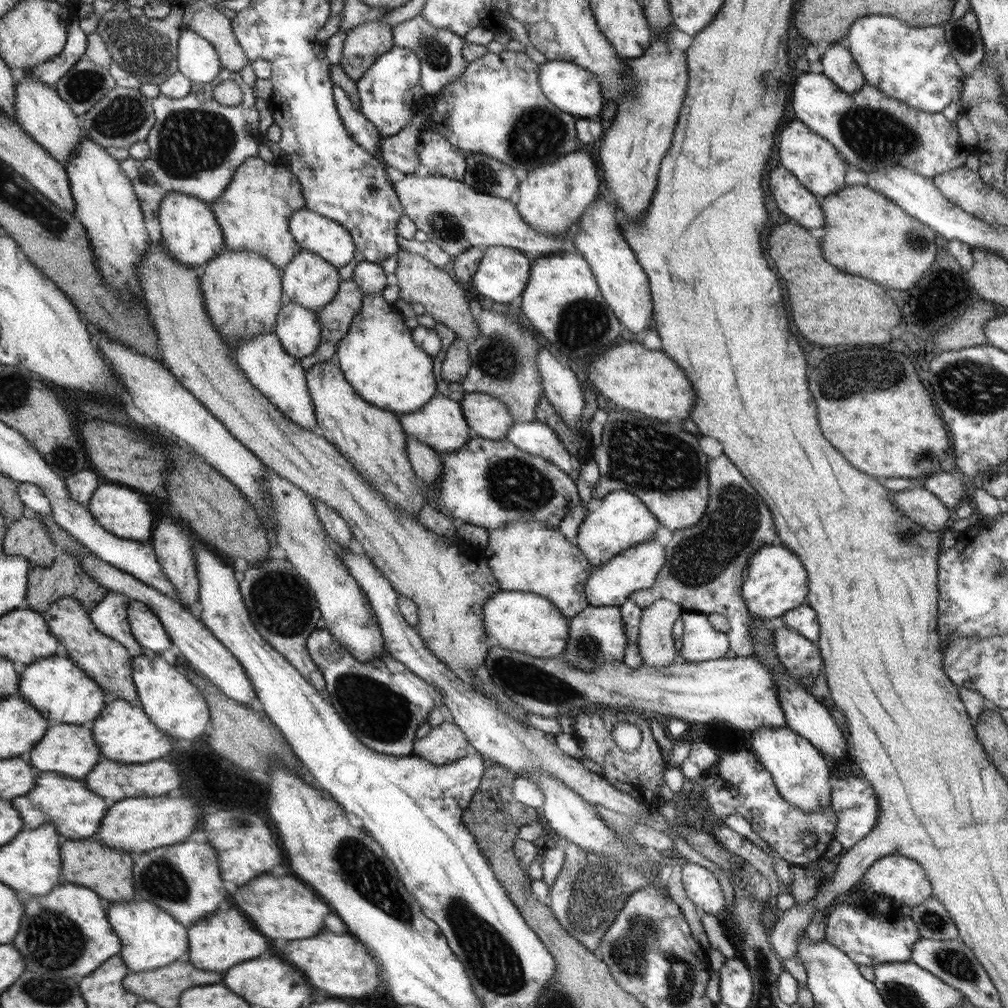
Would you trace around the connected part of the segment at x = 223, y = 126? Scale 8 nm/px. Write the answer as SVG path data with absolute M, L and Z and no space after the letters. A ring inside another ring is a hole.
M193 83L188 96L174 99L160 93L151 99L155 112L155 125L150 129L146 142L151 150L151 155L141 161L126 158L120 161L125 175L130 177L133 188L136 190L136 199L140 201L140 209L144 215L144 223L152 241L161 239L160 214L161 202L171 192L181 192L188 196L196 196L202 202L211 204L224 194L226 187L236 174L236 170L248 159L248 156L258 157L258 110L254 105L256 96L252 88L244 86L243 101L238 106L224 106L214 100L212 89L214 84Z

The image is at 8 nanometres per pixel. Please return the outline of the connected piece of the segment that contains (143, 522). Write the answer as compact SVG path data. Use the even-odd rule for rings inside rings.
M100 484L86 507L93 513L93 517L102 525L102 528L106 529L106 532L114 533L114 536L122 539L148 542L154 514L152 514L152 506L144 500L142 494L136 494L134 490L126 486Z

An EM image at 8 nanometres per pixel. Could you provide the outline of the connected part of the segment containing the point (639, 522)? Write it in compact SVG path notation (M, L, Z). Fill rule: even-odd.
M626 490L612 491L605 497L601 497L580 523L577 548L585 554L591 565L603 566L635 544L653 539L656 536L658 523L660 522L657 517L650 512L649 507L640 497Z

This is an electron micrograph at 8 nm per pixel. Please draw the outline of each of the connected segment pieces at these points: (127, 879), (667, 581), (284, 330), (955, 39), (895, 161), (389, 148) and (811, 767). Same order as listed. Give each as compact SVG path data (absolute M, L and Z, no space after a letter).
M95 837L83 840L63 838L61 845L62 881L69 884L90 888L104 900L112 902L128 902L136 896L132 884L134 856L130 852L114 850L102 844Z
M722 454L718 458L709 459L708 477L710 481L710 502L705 511L705 516L695 526L673 532L672 539L665 546L668 558L665 560L665 566L662 567L653 587L634 591L629 598L642 609L657 600L668 599L682 605L684 611L696 611L706 615L709 612L715 612L716 615L726 616L731 622L731 629L727 634L730 636L730 652L734 652L736 657L750 657L753 651L749 623L751 614L743 596L742 570L760 548L769 544L780 545L781 538L776 534L774 520L772 520L768 506L756 494L756 490L748 484L748 480L740 474L737 465L729 457Z
M290 302L282 304L275 328L282 348L297 360L313 355L322 342L322 325L317 312Z
M966 14L948 21L943 28L950 53L965 76L970 76L984 60L984 47L975 15Z
M807 71L806 74L798 75L797 82L792 87L791 103L796 116L795 120L809 125L815 133L836 145L848 163L864 172L900 165L933 179L936 175L953 171L964 165L966 156L970 152L961 141L955 122L946 117L944 113L922 112L912 108L900 100L886 96L879 88L868 82L855 94L844 94L838 85L834 84L834 81L823 72Z
M415 112L411 123L394 136L382 137L379 144L379 158L390 168L396 168L404 174L422 173L417 155L417 142L420 126L423 126L425 114Z
M789 726L761 728L753 732L750 742L754 756L768 770L777 784L778 793L804 813L816 813L830 809L830 768L827 758L805 737L794 732Z

